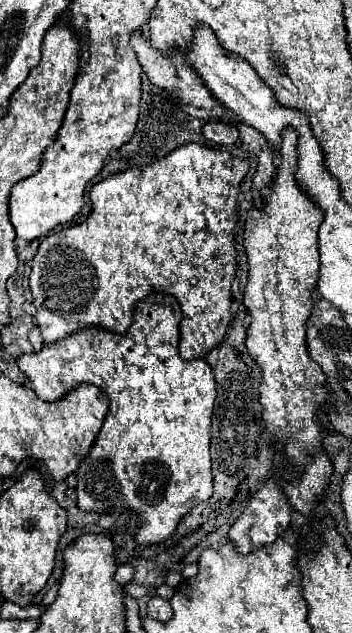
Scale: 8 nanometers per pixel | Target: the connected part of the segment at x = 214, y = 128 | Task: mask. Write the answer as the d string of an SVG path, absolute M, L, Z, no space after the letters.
M207 122L203 126L203 136L215 144L239 144L239 134L235 126L223 122Z

